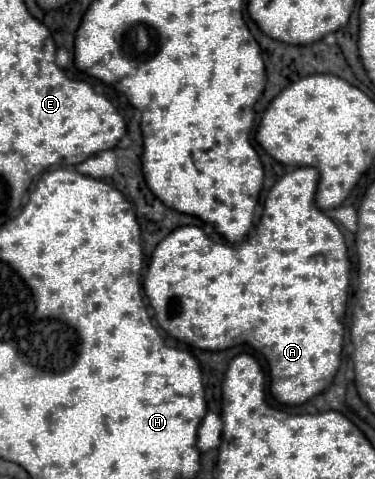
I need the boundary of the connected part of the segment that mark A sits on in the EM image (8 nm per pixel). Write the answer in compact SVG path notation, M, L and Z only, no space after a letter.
M297 167L295 171L283 175L273 189L267 193L265 199L265 209L263 209L263 217L255 229L255 235L251 235L249 239L245 239L243 243L221 243L221 241L213 241L211 237L205 235L205 231L201 227L195 225L185 225L185 227L177 227L173 233L169 233L153 251L147 275L143 279L143 287L145 287L145 295L149 297L151 307L155 309L155 319L157 323L175 339L185 341L193 347L199 349L209 349L209 351L221 351L221 349L229 349L241 343L251 345L257 353L261 353L267 363L269 363L269 371L271 371L271 393L279 403L285 405L301 405L305 401L309 401L311 397L319 395L325 389L325 383L329 385L339 369L341 363L341 351L343 351L343 315L345 315L345 305L347 305L347 289L349 289L349 255L347 255L347 245L343 239L343 233L339 231L339 227L315 205L315 189L317 189L317 181L319 181L319 173L313 167Z

